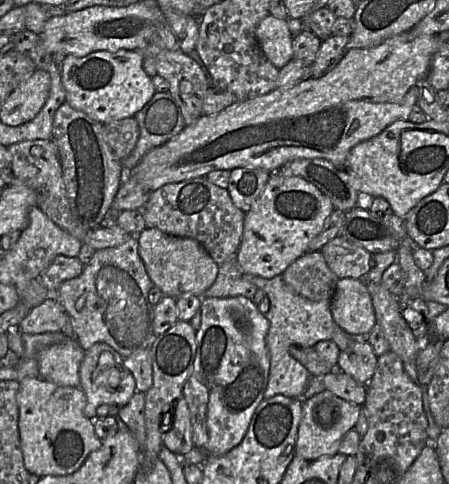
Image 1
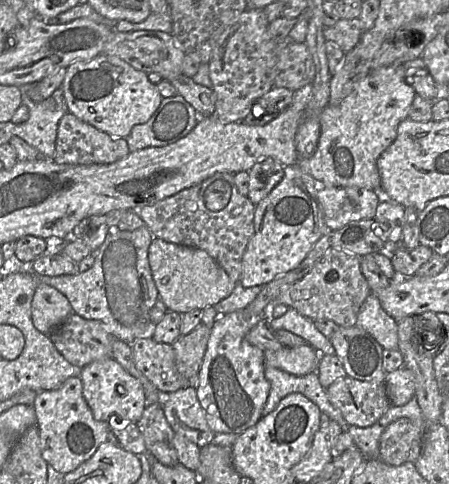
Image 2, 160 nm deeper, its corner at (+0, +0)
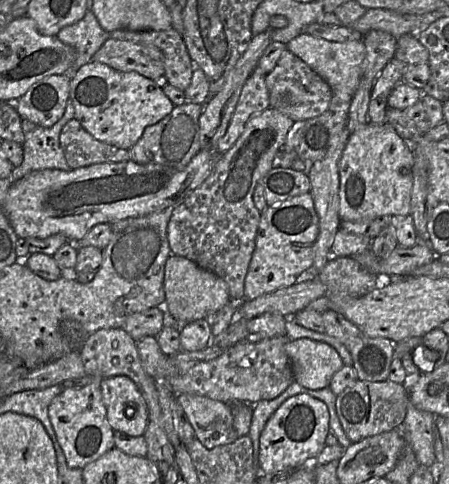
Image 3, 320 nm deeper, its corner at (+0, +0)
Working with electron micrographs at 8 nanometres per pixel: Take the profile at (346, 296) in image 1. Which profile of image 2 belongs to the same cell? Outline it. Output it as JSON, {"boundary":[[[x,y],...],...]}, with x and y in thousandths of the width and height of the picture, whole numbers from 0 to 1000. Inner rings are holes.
{"boundary":[[[833,603],[806,628],[791,674],[822,688],[855,721],[886,721],[884,665],[851,636]]]}

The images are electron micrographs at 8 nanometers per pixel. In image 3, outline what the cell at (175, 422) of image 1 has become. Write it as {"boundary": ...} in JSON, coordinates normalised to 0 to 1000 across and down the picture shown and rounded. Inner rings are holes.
{"boundary":[[[401,812],[390,822],[416,857],[434,903],[459,926],[510,917],[530,905],[510,835],[441,814]]]}

